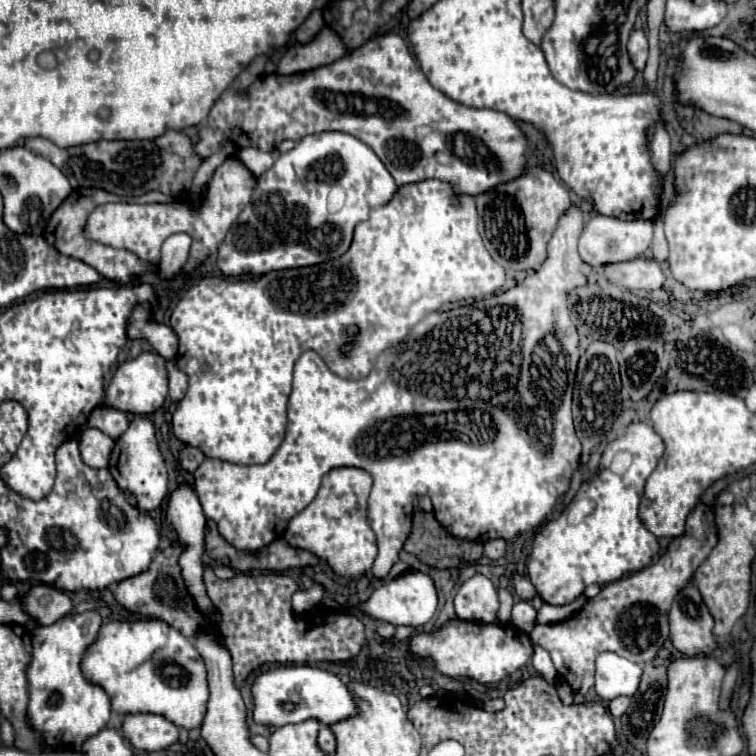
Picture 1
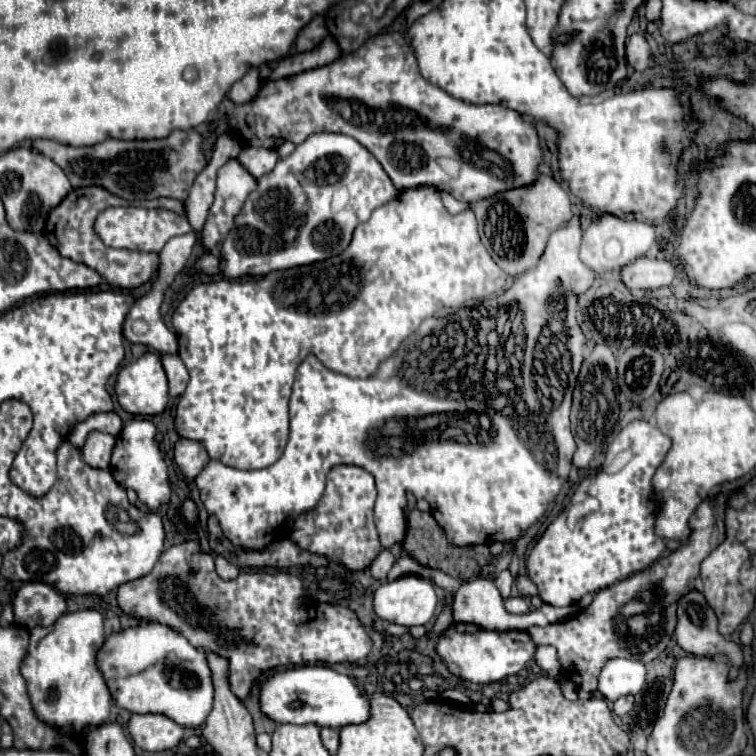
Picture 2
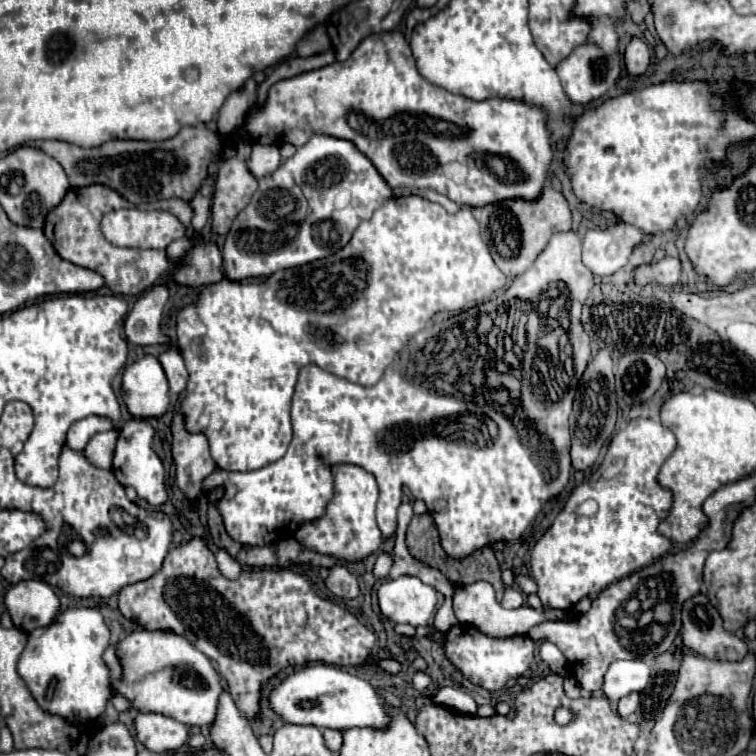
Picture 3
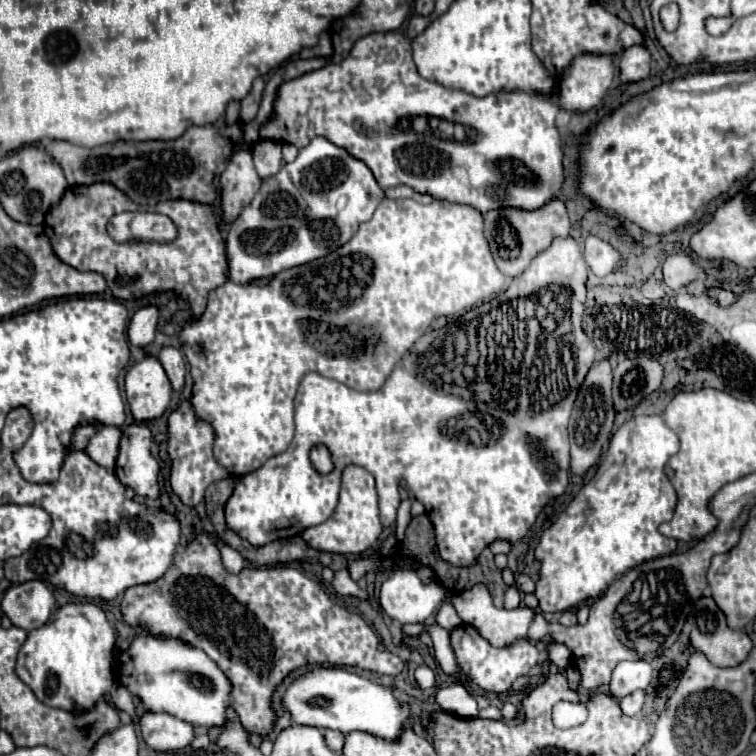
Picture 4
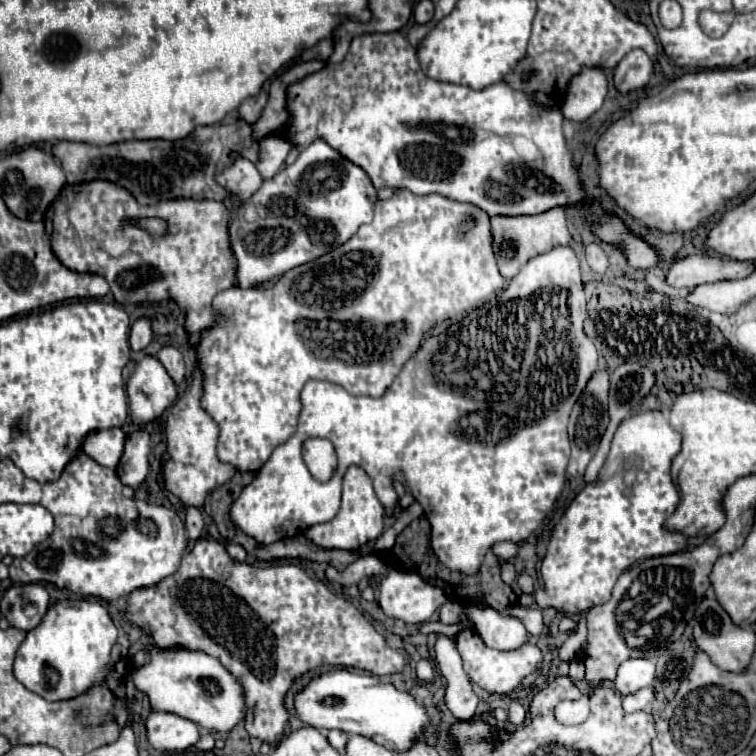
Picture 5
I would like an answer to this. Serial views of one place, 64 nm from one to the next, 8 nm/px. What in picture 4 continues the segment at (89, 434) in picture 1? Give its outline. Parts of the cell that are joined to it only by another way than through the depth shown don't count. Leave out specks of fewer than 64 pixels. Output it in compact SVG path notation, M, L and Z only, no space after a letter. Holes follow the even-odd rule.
M106 426L100 432L96 432L88 446L86 446L86 454L100 466L104 468L114 468L116 462L116 450L120 444L120 428L114 426Z

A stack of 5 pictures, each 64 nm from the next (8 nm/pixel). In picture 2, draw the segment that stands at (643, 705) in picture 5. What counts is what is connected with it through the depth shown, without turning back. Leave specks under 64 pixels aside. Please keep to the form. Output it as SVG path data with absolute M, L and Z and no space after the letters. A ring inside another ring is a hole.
M622 696L614 702L612 712L616 716L624 716L624 714L628 714L628 710L632 710L632 706L634 706L634 696Z

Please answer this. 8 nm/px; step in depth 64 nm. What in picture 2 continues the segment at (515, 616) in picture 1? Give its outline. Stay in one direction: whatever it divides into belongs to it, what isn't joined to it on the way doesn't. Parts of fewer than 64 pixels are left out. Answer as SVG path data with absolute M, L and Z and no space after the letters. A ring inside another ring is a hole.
M516 596L516 598L508 598L504 602L506 610L512 612L512 614L528 614L530 612L530 604L522 598L522 596Z

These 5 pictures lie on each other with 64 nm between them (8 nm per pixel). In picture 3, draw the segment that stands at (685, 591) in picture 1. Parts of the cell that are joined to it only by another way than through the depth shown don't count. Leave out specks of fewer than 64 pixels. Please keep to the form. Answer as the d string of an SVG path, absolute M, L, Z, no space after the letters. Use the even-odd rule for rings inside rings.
M696 594L682 604L682 642L688 650L712 660L716 658L716 660L740 662L748 654L746 642L722 628L722 618L718 610L710 604L710 600L704 594Z

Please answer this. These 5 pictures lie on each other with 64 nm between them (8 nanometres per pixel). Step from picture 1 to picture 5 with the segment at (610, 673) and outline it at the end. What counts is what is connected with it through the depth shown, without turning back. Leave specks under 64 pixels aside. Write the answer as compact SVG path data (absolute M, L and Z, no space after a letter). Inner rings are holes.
M632 658L618 666L618 674L614 678L614 688L628 696L640 688L652 686L652 678L656 678L656 666L646 658Z

